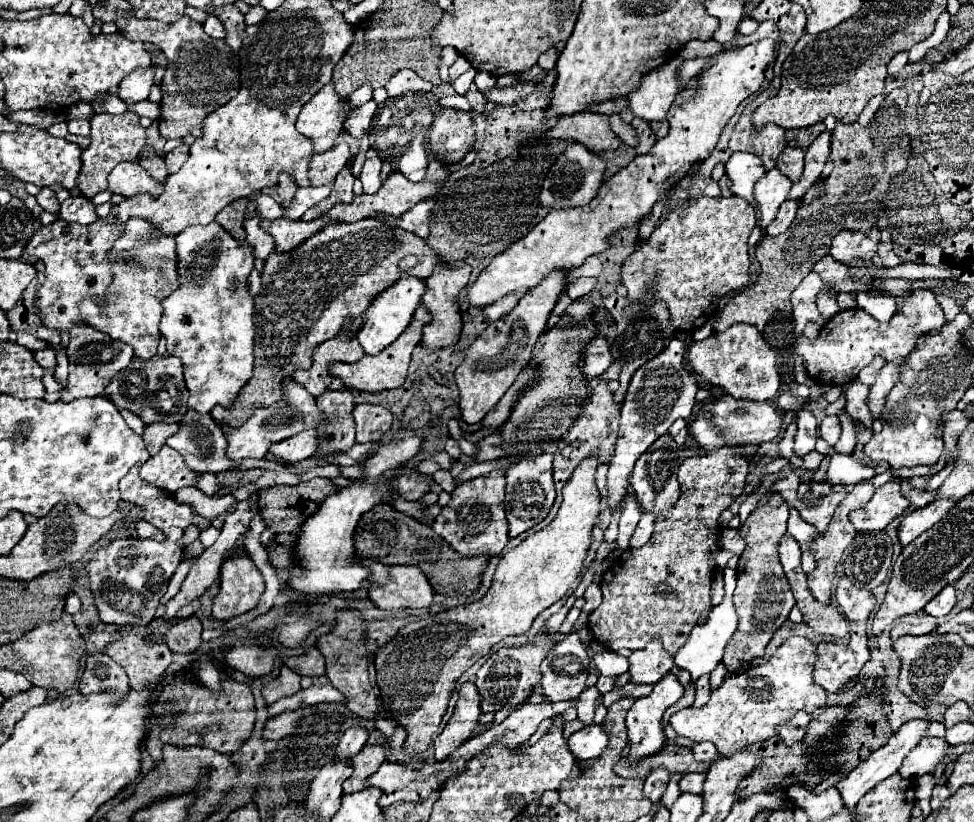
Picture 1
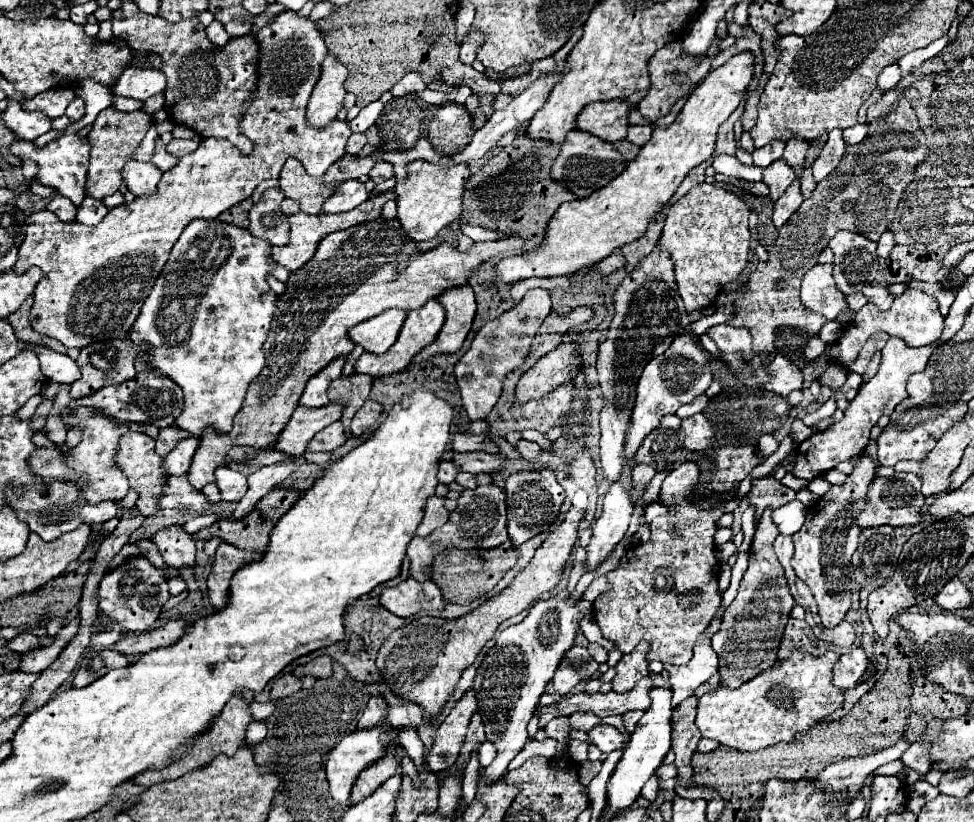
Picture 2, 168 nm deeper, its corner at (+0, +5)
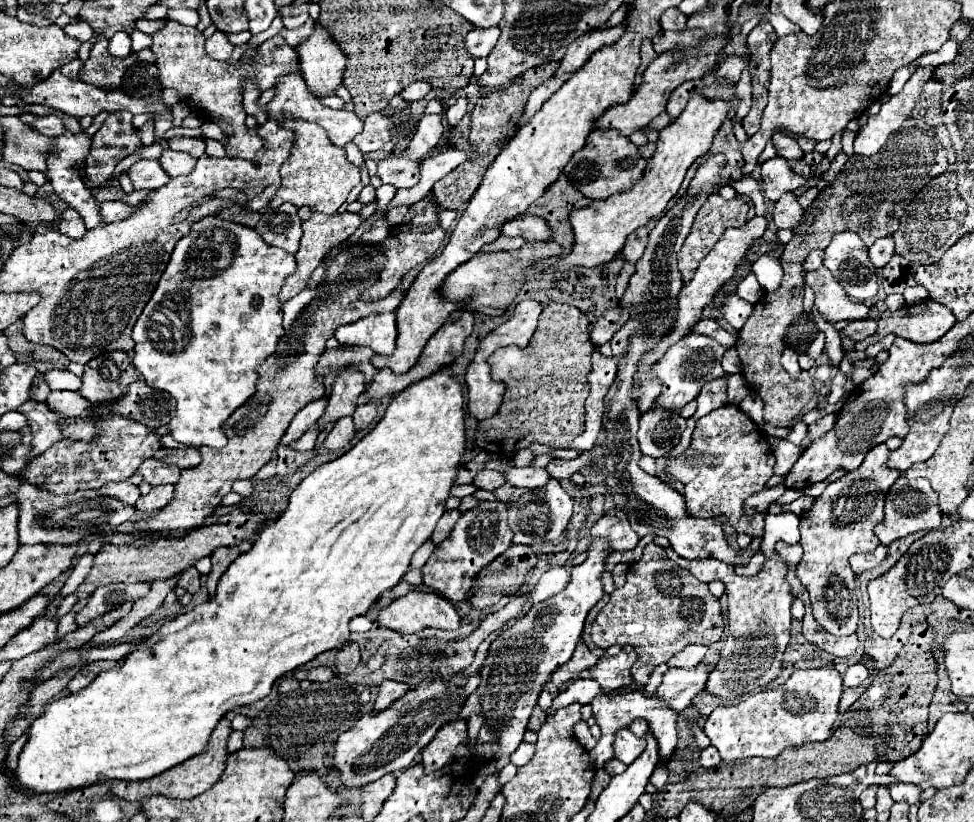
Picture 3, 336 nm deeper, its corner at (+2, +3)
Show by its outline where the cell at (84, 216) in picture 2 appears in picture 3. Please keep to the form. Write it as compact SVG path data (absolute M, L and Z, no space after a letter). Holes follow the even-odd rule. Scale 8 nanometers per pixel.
M104 201L104 203L100 203L98 211L100 211L102 221L110 223L110 221L116 221L116 219L124 219L132 211L132 207L122 203L122 201Z

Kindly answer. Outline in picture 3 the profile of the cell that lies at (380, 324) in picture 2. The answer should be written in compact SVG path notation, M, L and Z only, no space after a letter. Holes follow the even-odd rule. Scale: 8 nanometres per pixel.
M374 313L358 319L350 325L342 325L334 335L342 345L364 345L374 353L388 355L394 351L396 341L396 315L394 313Z

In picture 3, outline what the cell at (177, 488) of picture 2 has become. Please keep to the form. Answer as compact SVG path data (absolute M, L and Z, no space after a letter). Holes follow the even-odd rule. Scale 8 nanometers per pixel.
M160 485L160 487L154 487L146 497L140 497L134 507L142 515L150 515L154 511L164 509L172 501L172 495L174 495L174 485Z

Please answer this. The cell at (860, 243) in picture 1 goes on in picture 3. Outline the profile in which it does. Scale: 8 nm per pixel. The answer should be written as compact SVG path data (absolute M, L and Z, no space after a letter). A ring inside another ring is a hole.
M856 233L834 235L824 251L824 265L848 297L868 301L878 293L878 277L868 257L868 247Z

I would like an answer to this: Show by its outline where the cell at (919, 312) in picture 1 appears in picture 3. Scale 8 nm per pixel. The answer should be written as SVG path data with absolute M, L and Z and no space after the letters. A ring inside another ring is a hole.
M926 299L914 305L904 305L898 311L884 311L878 319L878 329L874 335L856 343L858 351L864 351L868 345L880 341L884 335L894 333L914 343L932 343L938 341L952 325L956 317L940 303Z

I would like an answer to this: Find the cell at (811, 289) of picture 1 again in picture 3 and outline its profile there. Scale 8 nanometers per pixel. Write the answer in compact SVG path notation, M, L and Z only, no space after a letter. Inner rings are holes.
M826 267L806 273L806 285L814 291L814 307L828 323L836 323L842 319L856 321L868 317L870 307L850 301Z

